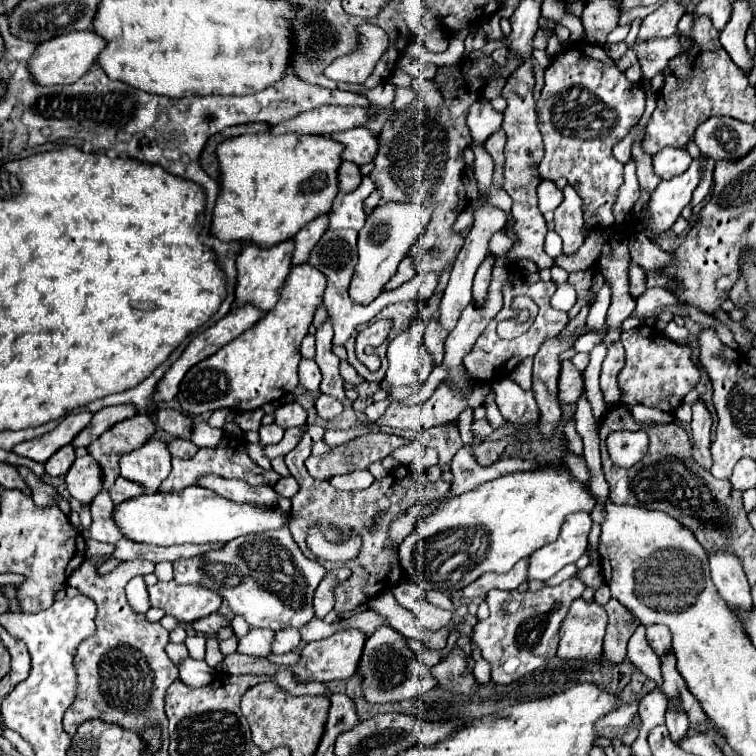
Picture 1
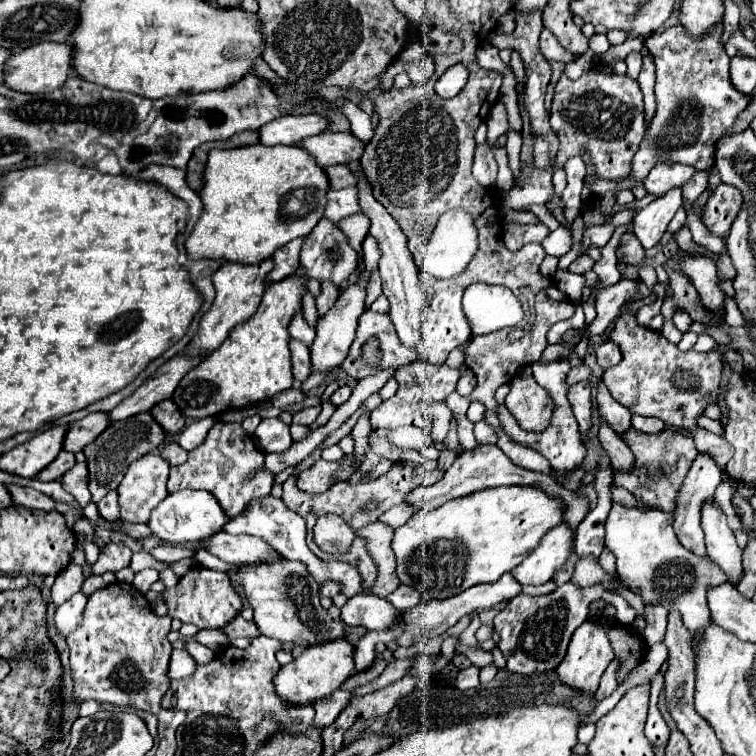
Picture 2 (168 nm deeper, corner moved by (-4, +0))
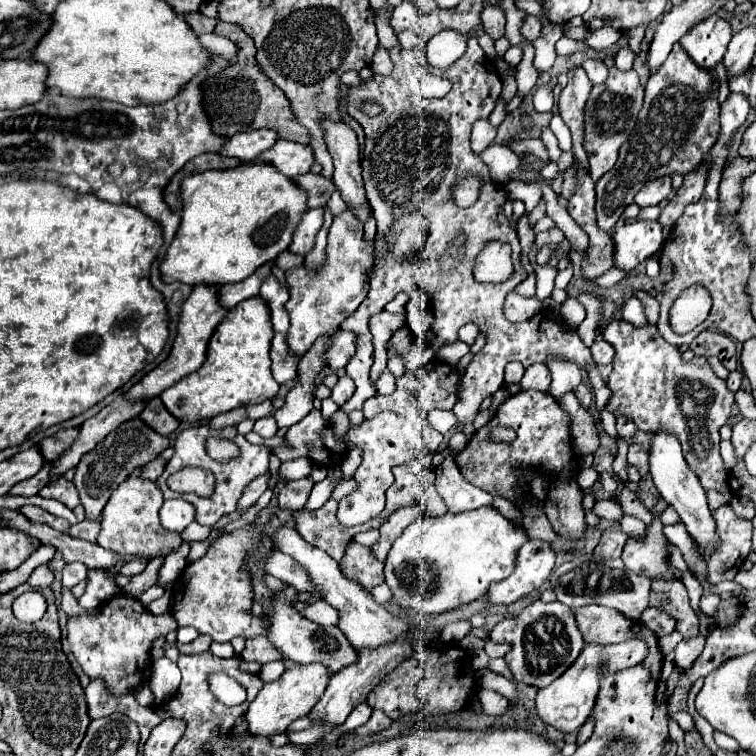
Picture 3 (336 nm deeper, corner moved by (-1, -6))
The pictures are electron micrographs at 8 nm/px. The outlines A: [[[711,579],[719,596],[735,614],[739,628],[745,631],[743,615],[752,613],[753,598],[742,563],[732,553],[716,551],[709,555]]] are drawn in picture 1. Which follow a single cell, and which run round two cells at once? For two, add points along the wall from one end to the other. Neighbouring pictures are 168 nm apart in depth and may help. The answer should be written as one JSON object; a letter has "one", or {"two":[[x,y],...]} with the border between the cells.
{"A":"one"}

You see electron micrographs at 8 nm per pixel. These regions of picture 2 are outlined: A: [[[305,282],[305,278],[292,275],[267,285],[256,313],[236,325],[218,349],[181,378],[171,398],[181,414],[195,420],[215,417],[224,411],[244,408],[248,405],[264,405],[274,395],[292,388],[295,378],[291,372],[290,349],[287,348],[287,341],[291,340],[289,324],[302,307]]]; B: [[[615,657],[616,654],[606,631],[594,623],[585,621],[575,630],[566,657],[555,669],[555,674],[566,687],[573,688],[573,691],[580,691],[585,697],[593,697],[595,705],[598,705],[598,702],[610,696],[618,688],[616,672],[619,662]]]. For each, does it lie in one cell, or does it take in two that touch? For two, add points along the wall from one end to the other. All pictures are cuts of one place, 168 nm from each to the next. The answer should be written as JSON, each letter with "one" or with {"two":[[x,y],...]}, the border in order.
{"A":"one","B":{"two":[[615,659],[605,668],[598,687],[593,693],[593,697]]}}

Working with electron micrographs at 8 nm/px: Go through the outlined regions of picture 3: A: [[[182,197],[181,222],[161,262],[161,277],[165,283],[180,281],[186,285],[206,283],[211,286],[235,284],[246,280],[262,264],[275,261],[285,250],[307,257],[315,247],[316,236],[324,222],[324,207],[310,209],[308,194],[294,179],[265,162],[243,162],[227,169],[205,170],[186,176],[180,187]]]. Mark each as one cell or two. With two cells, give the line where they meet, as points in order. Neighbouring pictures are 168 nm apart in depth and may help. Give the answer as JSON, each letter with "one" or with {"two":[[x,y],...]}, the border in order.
{"A":{"two":[[309,209],[300,217],[288,248]]}}

